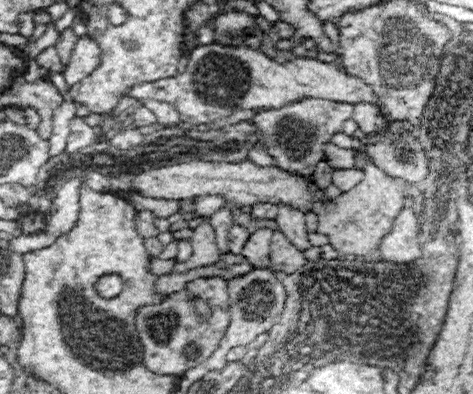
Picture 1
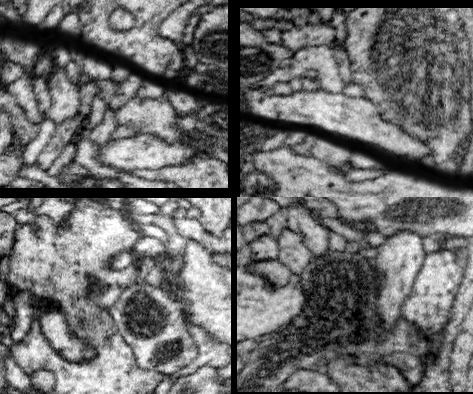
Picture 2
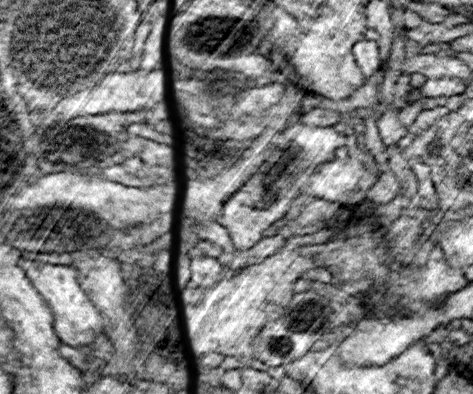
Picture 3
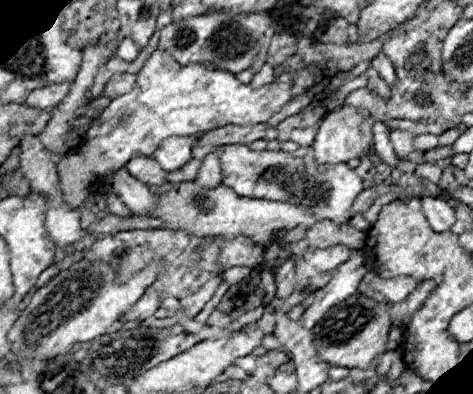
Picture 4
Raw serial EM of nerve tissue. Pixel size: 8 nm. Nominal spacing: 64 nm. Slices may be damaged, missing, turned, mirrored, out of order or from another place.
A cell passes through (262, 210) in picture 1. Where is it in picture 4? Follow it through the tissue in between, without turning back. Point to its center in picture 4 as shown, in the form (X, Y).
(208, 176)

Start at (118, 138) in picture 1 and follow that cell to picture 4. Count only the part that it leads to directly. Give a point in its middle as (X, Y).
(327, 191)

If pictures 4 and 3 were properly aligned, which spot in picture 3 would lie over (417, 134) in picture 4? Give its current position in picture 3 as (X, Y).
(405, 126)

